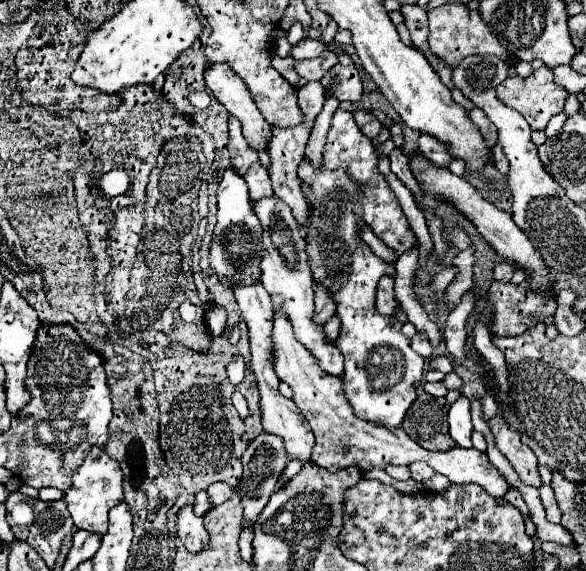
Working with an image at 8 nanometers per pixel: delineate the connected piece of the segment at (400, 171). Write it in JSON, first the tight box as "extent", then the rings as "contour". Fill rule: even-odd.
{"extent":[389,147,419,197],"contour":[[[395,147],[391,153],[389,153],[389,161],[391,161],[391,171],[411,189],[411,193],[415,197],[419,197],[419,185],[417,185],[417,179],[411,175],[409,171],[409,161],[407,157],[403,155],[403,151],[399,147]]]}

